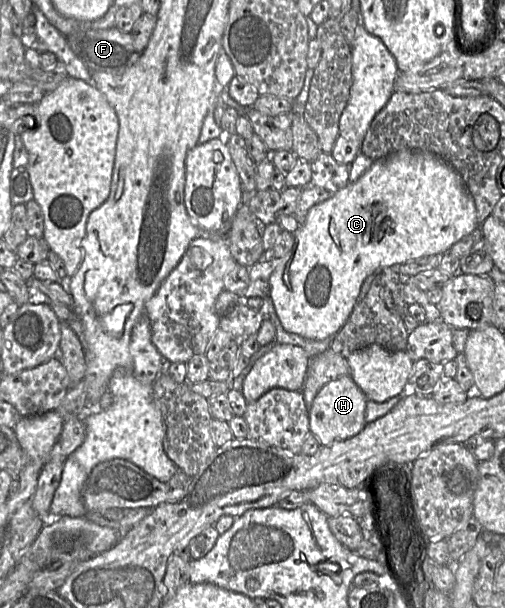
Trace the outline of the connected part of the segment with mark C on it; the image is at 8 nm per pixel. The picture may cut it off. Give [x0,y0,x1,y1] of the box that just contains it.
[270,150,478,340]

